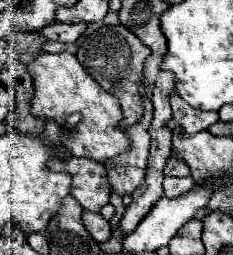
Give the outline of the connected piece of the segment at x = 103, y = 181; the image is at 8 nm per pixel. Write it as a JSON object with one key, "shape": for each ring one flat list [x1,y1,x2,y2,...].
{"shape":[[70,157,66,161,50,161,54,171,66,171,72,175,72,197,88,211,98,213,110,199,106,167,92,159]]}

